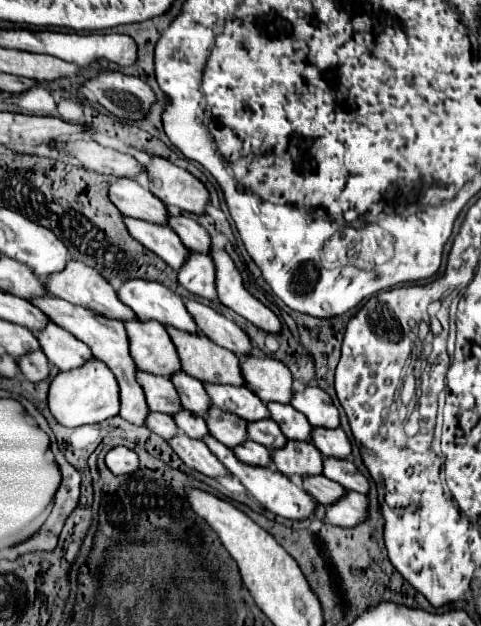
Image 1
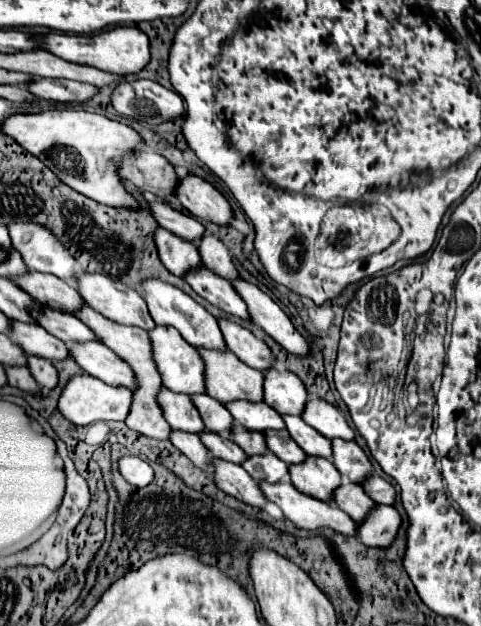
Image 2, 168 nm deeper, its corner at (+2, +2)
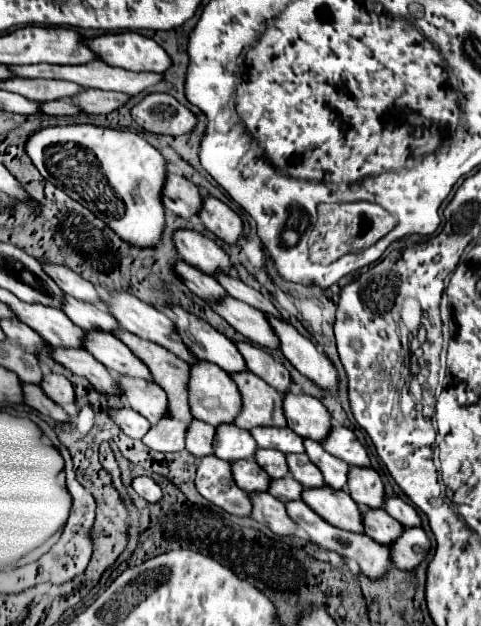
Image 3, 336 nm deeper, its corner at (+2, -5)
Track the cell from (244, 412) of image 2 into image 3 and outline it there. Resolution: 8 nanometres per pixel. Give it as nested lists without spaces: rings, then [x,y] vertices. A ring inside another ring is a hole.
[[[257,426],[251,430],[255,442],[259,448],[275,448],[283,454],[289,452],[303,452],[303,438],[293,434],[289,428],[277,428],[277,426]]]

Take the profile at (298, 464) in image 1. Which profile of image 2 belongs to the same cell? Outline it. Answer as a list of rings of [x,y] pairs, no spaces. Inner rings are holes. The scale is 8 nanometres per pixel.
[[[307,457],[301,465],[289,467],[291,483],[305,495],[331,503],[333,491],[341,485],[341,475],[329,459]]]

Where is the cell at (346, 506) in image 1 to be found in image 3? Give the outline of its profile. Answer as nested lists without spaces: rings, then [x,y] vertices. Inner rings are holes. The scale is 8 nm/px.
[[[407,526],[401,536],[389,544],[389,556],[395,568],[413,570],[429,550],[429,538],[421,528]]]

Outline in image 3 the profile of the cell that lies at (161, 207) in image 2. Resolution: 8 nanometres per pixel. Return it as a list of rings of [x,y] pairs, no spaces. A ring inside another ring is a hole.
[[[187,228],[177,230],[173,234],[173,244],[185,262],[191,262],[191,266],[203,270],[205,274],[217,274],[219,270],[235,274],[229,256],[201,232]]]

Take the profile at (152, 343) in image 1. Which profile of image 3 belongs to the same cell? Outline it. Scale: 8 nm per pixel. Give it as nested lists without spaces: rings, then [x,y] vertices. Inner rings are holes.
[[[195,360],[189,364],[189,408],[195,418],[209,422],[211,426],[219,426],[221,422],[233,422],[237,410],[241,410],[241,394],[233,384],[231,376],[207,360]]]

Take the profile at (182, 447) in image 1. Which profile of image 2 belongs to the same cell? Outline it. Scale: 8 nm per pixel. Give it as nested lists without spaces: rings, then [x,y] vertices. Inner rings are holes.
[[[215,459],[215,481],[217,481],[217,487],[223,489],[227,495],[251,507],[261,509],[267,503],[267,497],[263,495],[259,483],[241,465]]]

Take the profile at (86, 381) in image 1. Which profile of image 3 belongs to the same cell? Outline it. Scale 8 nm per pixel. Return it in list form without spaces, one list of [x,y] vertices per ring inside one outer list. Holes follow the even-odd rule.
[[[109,408],[109,418],[127,434],[127,436],[131,436],[131,438],[135,438],[135,440],[139,440],[139,438],[143,438],[145,436],[145,430],[149,430],[149,422],[141,416],[141,414],[137,414],[133,408]]]

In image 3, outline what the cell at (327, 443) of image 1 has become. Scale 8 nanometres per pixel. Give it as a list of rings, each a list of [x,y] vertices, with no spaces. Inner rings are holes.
[[[351,466],[347,478],[349,478],[347,490],[359,506],[367,506],[367,508],[383,506],[385,492],[383,492],[383,482],[377,470],[363,468],[363,466]]]

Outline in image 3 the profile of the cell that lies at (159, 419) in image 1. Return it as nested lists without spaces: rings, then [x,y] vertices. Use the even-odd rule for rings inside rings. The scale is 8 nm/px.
[[[213,454],[197,458],[195,486],[203,498],[217,504],[225,512],[249,516],[251,502],[247,494],[233,482],[233,476],[229,474],[229,462]]]

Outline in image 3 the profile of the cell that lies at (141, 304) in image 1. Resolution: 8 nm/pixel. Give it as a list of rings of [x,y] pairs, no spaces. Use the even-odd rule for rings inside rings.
[[[171,304],[169,308],[175,314],[175,330],[193,356],[199,360],[209,360],[227,372],[245,370],[245,360],[225,334],[215,330],[209,322],[185,312],[179,304]]]

